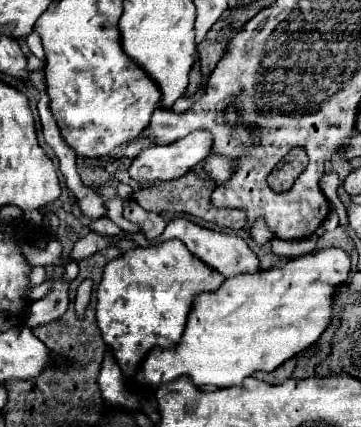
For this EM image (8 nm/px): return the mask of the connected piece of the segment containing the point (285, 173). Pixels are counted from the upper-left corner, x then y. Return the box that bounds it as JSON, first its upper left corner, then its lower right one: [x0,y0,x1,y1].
[270,149,308,193]

